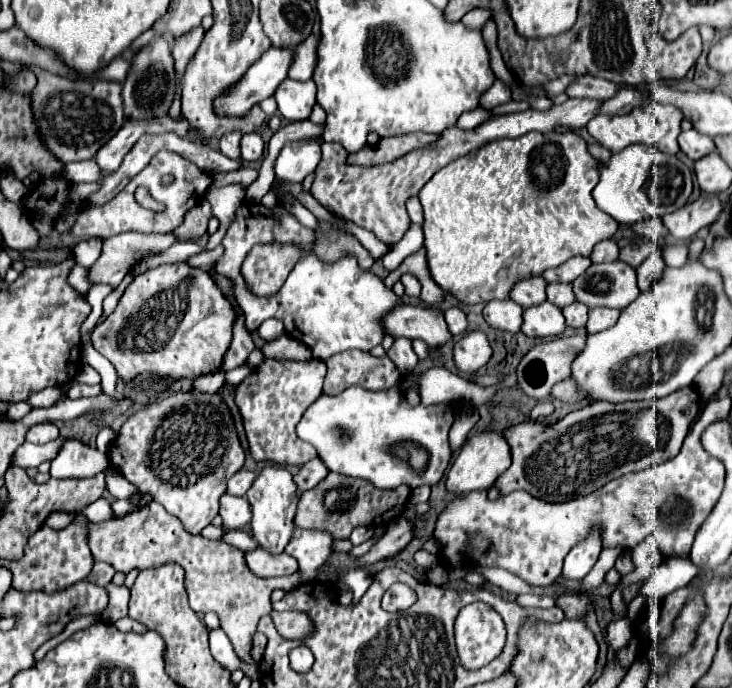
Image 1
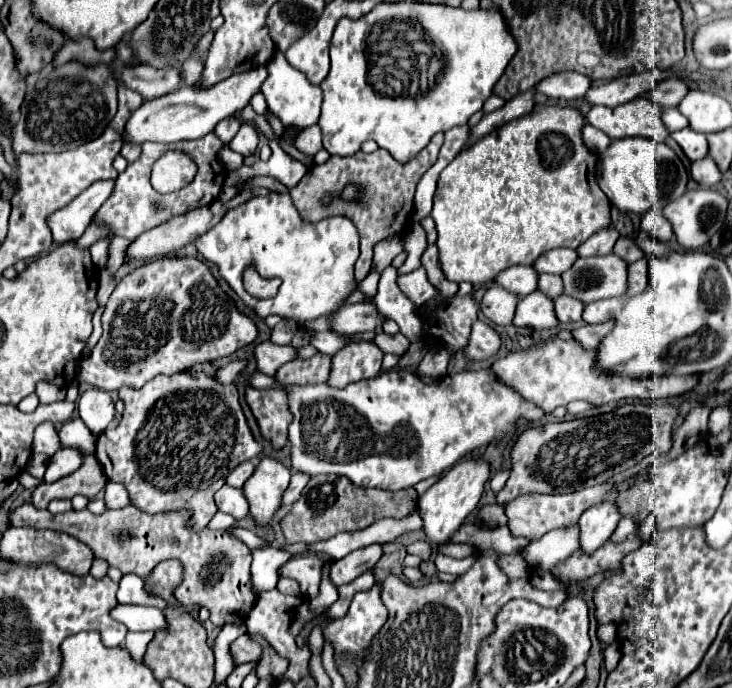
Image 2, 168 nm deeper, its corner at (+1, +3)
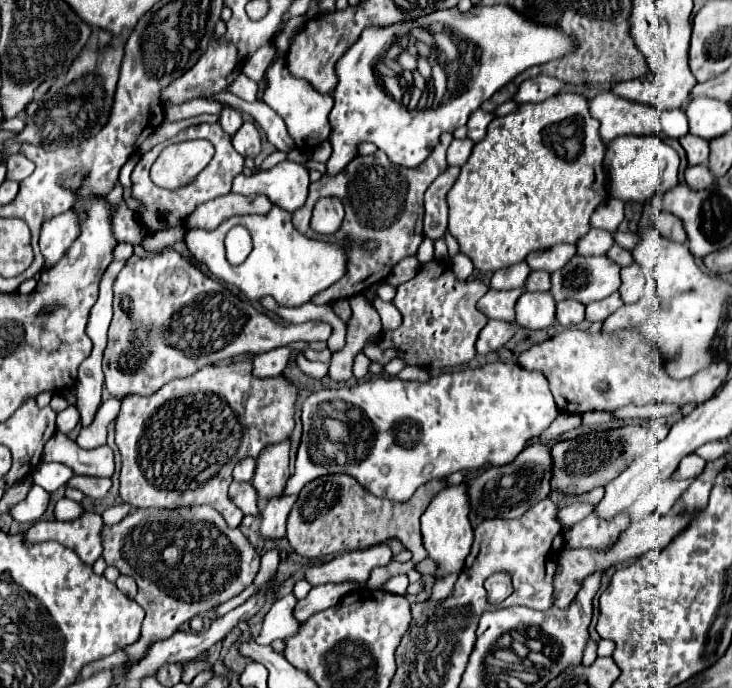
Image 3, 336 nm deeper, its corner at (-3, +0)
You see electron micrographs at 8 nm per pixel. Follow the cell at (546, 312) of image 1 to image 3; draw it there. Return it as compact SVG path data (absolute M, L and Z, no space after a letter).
M525 291L517 301L517 325L525 329L545 329L555 323L555 299L551 293Z

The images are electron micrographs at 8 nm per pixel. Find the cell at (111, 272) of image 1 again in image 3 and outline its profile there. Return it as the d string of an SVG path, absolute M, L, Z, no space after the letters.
M227 193L221 199L211 199L209 203L203 203L201 207L197 207L197 211L193 211L193 215L189 215L189 219L185 219L183 227L185 233L191 229L215 229L217 225L221 225L225 219L233 217L233 215L245 215L245 213L265 213L271 209L271 201L265 195L235 195L235 193Z

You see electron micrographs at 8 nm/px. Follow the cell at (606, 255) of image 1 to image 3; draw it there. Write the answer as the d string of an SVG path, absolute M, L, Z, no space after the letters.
M591 229L579 243L577 243L577 255L605 255L609 247L613 245L613 233L605 229Z

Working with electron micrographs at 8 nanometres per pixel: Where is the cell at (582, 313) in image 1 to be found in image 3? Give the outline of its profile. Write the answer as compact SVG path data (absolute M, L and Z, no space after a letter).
M559 301L555 317L557 317L559 325L563 325L563 327L577 325L585 319L585 305L581 305L577 301Z

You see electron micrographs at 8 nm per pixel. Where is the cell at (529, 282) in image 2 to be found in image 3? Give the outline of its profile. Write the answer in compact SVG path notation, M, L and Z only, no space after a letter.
M525 261L513 265L513 267L507 267L507 269L501 269L497 271L493 277L491 277L491 287L493 289L523 289L525 287L525 281L529 277L531 269Z

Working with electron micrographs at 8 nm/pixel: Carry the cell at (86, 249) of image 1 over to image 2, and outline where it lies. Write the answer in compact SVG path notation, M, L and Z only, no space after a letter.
M99 240L91 246L91 256L93 256L93 262L103 268L107 266L107 258L109 258L109 240Z

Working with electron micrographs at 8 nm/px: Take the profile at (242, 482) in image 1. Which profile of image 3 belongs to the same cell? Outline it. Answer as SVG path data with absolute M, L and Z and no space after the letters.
M243 459L241 463L237 463L237 467L233 469L233 479L235 481L251 481L255 473L255 459Z

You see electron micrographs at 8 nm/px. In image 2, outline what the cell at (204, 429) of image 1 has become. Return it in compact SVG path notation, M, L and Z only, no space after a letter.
M179 372L179 374L173 374L173 376L157 376L153 378L151 382L147 382L143 388L119 388L119 400L125 404L125 410L123 410L123 416L121 416L121 422L115 430L107 430L103 432L99 438L97 438L97 450L95 450L95 456L97 460L101 462L103 466L103 472L105 476L109 478L109 482L119 482L127 488L129 492L129 498L131 498L131 504L137 506L139 510L143 512L149 512L149 514L157 514L157 512L169 512L169 510L179 510L179 508L189 508L193 510L195 518L193 518L193 528L205 528L209 524L209 520L215 516L217 512L217 506L213 504L213 494L225 484L225 478L227 474L239 466L241 462L245 460L251 460L255 456L261 454L263 446L259 442L255 442L253 434L251 434L251 428L247 424L247 418L243 414L243 408L239 404L239 392L235 388L235 384L221 384L219 380L215 380L213 376L207 376L203 372L199 374L193 374L193 372Z

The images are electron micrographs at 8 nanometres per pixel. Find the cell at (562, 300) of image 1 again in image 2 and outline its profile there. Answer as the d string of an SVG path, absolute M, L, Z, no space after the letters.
M539 274L539 282L537 282L539 290L543 294L547 294L549 298L557 298L561 296L563 292L563 282L561 282L561 276L555 276L555 274Z

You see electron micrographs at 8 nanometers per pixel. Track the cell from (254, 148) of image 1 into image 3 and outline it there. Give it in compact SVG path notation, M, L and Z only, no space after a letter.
M245 121L243 127L233 135L233 147L243 157L257 157L261 151L261 137L257 127L251 121Z

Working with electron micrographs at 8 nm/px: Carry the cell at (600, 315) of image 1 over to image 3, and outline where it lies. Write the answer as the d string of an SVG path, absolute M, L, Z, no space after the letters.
M613 293L601 301L595 301L595 303L589 303L587 305L587 311L585 311L585 319L595 323L595 321L605 321L613 311L617 311L619 307L623 305L621 301L621 295L619 293Z

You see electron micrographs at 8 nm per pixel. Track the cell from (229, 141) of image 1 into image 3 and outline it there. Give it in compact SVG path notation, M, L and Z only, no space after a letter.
M223 109L223 111L221 111L219 125L223 127L225 133L235 135L237 129L243 125L243 115L241 115L241 111L237 111L237 109Z

